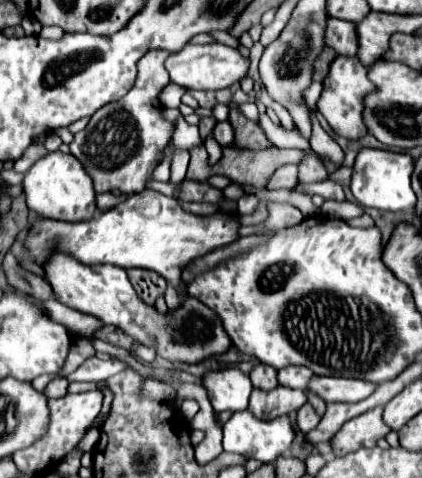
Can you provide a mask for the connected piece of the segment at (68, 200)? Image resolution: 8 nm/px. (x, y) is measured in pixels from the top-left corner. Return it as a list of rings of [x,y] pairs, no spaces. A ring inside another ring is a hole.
[[[61,151],[47,153],[45,157],[33,163],[33,167],[25,173],[23,193],[27,199],[27,207],[41,217],[83,221],[85,217],[91,217],[97,211],[91,177],[73,155],[65,155]]]

